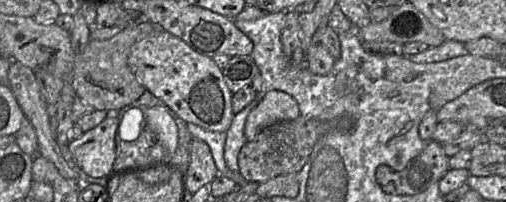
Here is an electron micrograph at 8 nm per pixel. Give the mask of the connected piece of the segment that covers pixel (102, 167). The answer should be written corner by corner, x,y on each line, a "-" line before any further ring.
107,117
98,126
68,143
69,151
85,175
101,178
113,174
116,135
123,117

